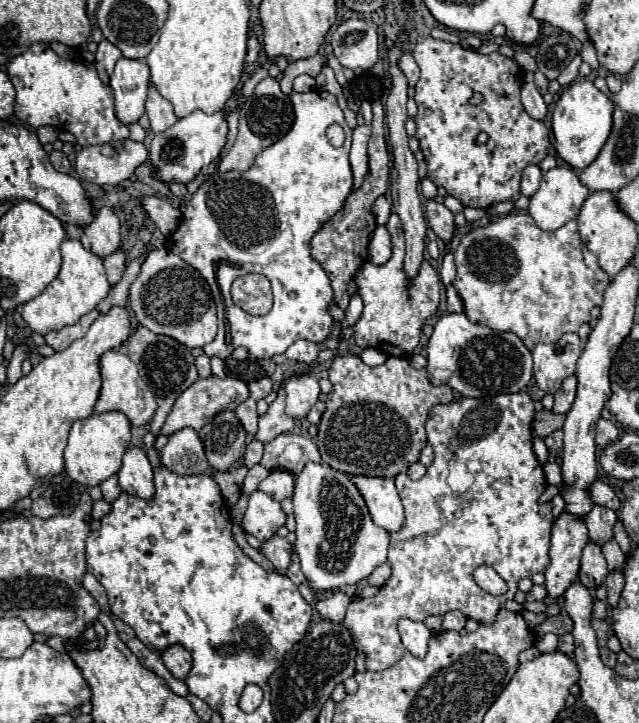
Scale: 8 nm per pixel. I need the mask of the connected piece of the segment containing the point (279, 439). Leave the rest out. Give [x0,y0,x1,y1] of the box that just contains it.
[260,434,320,474]

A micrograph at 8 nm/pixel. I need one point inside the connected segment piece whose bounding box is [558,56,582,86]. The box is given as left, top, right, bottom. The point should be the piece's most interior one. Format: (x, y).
(570, 73)

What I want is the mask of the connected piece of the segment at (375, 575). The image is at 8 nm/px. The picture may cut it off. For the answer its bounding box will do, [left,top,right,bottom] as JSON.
[368,562,392,586]

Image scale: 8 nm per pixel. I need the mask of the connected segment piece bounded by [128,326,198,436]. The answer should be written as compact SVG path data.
M140 326L140 328L136 328L136 332L128 340L128 358L138 366L140 378L146 382L148 390L154 394L154 398L158 402L158 410L154 414L154 420L150 422L150 432L154 436L160 436L160 430L162 430L176 398L188 386L192 386L198 380L198 372L196 372L196 366L194 366L194 356L190 354L190 350L186 346L182 346L174 338L154 334L148 328Z

